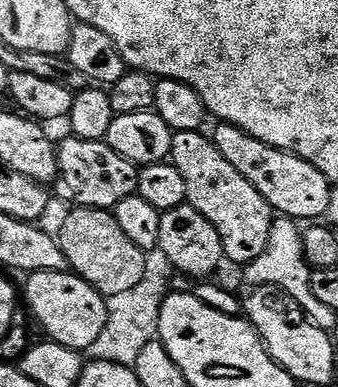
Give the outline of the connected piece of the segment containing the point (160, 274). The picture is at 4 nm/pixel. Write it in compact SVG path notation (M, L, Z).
M159 247L146 253L145 277L132 290L106 297L107 322L100 337L94 342L90 355L97 360L117 362L119 365L134 367L142 347L156 339L160 326L160 306L169 294L169 282L175 271L165 250Z

